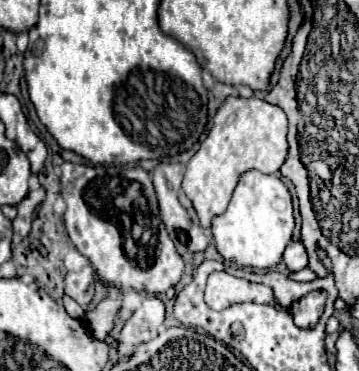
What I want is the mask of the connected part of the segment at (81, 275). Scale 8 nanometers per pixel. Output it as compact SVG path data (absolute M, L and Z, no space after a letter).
M90 265L76 273L66 273L64 281L64 293L72 297L78 305L88 307L88 303L94 297L94 271Z

